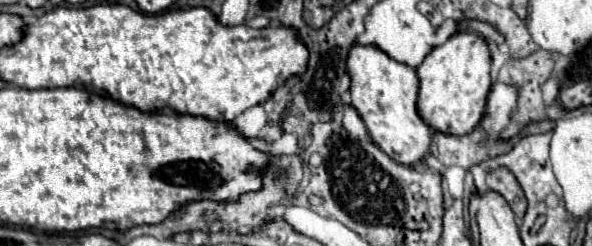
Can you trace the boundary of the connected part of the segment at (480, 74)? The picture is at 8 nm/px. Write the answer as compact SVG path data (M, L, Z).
M469 32L453 34L443 46L435 48L425 56L417 68L419 76L419 98L417 110L421 120L435 132L445 132L453 136L469 134L481 122L485 110L485 96L491 84L491 56L487 42Z

